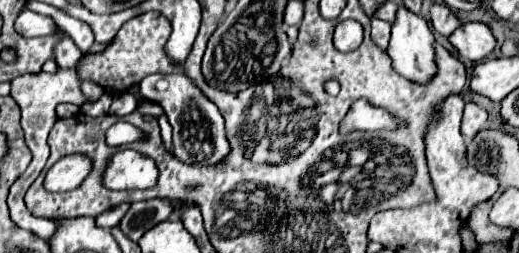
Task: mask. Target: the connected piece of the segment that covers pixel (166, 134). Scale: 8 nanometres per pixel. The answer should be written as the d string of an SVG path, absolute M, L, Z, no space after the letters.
M161 117L159 119L159 125L161 125L161 137L163 137L163 145L169 153L173 153L173 143L171 143L171 125L167 121L167 117Z

